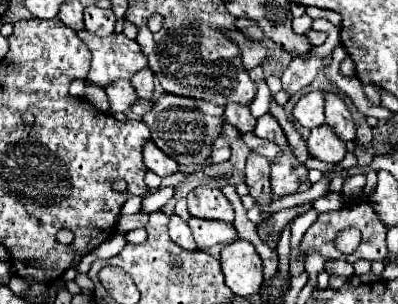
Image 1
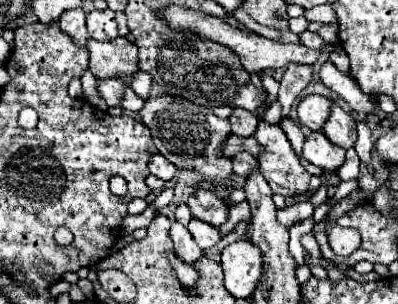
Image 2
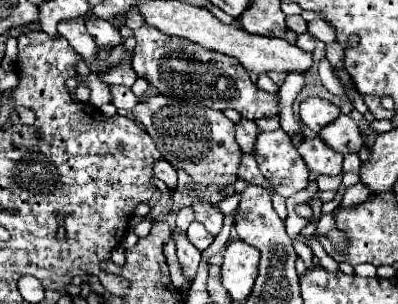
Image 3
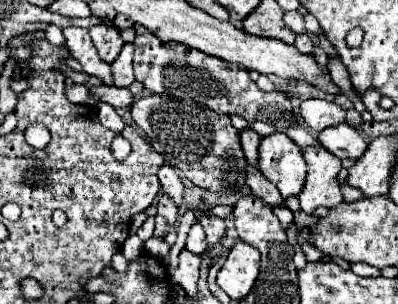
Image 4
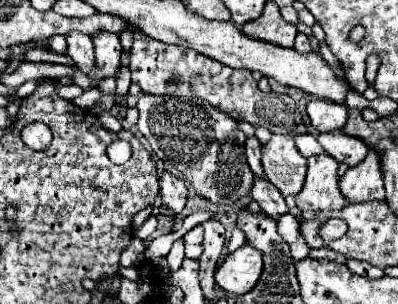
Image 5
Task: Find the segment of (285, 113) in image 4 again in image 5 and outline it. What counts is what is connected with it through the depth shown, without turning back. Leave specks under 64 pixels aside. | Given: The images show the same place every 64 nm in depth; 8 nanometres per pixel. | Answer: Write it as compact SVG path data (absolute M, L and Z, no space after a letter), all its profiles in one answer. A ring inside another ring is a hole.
M138 32L138 36L134 36L128 66L132 72L132 82L136 82L144 94L198 96L208 100L216 110L232 116L234 120L250 122L252 126L264 126L272 134L286 134L294 138L308 132L308 126L304 124L296 102L288 94L258 90L256 80L248 70L232 70L216 60L198 56L192 50L152 40L144 32Z

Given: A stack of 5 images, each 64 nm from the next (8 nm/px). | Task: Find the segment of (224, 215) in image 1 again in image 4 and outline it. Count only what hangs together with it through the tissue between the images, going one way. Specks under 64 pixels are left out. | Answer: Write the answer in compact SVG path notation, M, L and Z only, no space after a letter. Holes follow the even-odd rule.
M198 216L198 222L202 224L202 228L204 228L204 232L206 232L206 242L208 242L208 246L216 246L216 244L222 240L222 236L226 234L226 224L224 224L222 218Z

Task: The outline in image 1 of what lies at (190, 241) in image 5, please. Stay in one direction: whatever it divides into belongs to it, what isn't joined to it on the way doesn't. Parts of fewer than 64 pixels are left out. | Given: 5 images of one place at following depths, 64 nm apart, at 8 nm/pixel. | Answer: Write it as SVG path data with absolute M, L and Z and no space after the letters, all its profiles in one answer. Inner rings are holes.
M190 218L188 226L190 226L200 250L208 250L216 244L228 244L228 242L234 242L238 238L232 224L224 224L224 222L216 222L216 220Z

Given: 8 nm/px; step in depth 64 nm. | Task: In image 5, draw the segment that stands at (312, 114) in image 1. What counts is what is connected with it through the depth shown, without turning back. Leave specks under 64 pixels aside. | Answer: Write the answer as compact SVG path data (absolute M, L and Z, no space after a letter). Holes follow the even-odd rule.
M310 100L308 102L308 116L310 116L310 124L318 130L318 132L332 132L332 130L340 130L346 124L348 118L348 110L344 104L332 104L330 100Z

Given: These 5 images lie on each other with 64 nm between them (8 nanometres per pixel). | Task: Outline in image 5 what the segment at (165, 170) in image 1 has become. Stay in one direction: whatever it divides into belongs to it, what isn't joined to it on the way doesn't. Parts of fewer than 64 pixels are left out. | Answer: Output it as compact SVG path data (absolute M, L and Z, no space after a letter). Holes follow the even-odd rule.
M166 172L160 178L160 196L162 196L162 206L166 206L174 216L180 216L180 212L186 206L186 184L184 184L184 180Z

